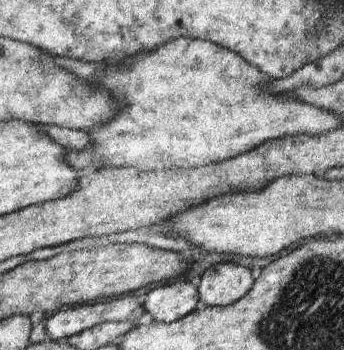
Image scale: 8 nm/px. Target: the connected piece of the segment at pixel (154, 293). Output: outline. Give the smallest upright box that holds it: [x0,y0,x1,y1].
[142,281,199,322]

